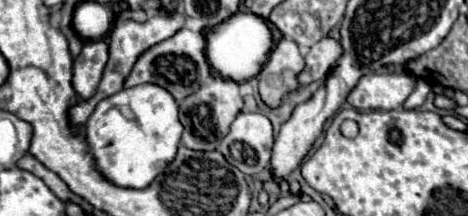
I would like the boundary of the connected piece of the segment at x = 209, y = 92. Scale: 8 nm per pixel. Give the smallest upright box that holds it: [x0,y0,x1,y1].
[179,77,243,151]

